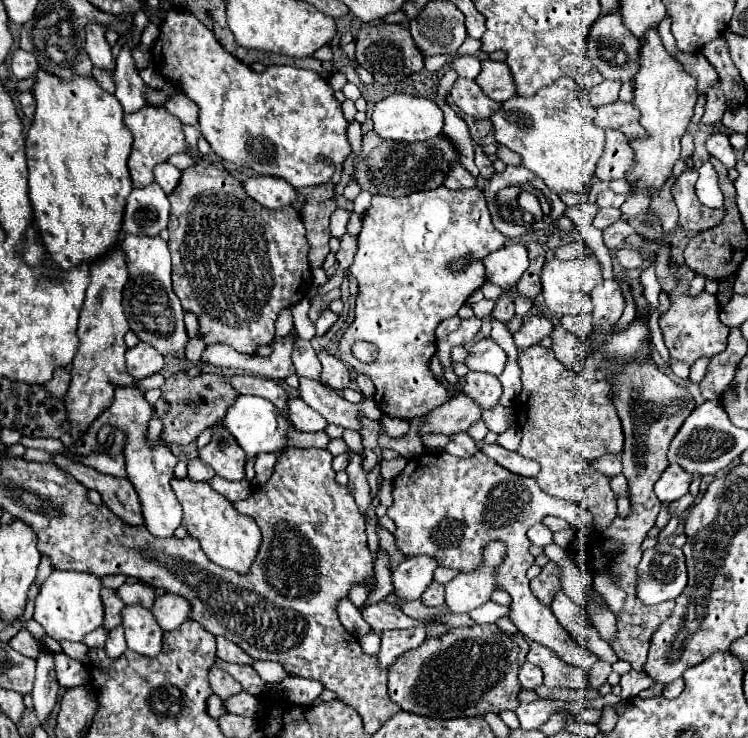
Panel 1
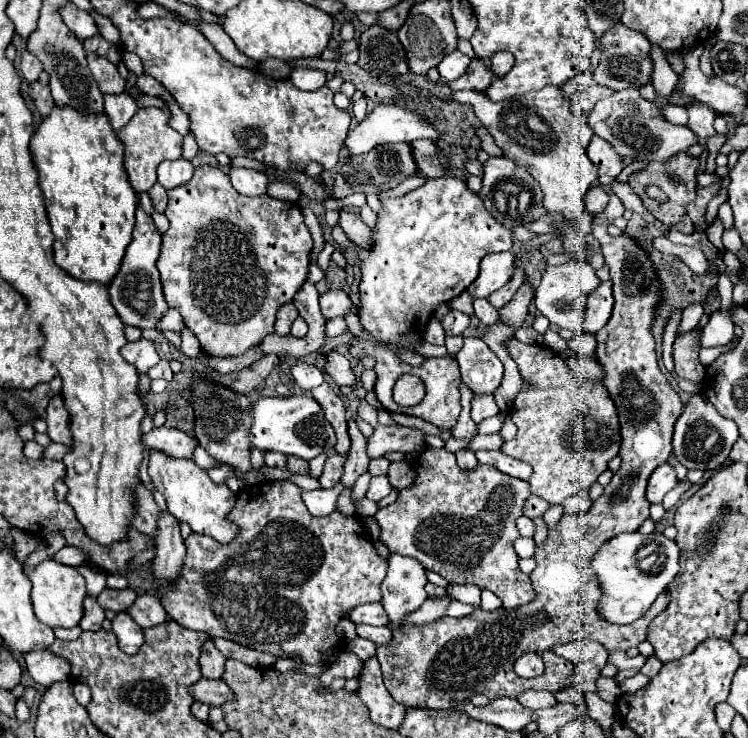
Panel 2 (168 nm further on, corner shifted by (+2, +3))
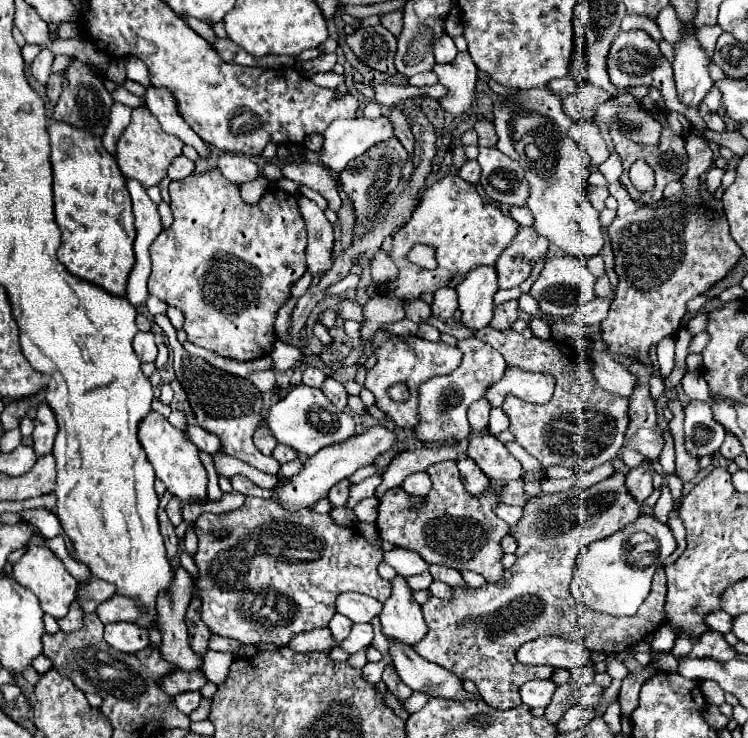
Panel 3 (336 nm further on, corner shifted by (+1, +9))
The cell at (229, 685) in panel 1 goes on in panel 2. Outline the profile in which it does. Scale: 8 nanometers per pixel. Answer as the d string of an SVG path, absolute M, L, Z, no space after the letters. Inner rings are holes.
M207 641L201 649L203 649L203 651L201 651L199 665L201 665L203 677L205 677L205 679L221 679L227 659L223 657L223 653L219 653L219 649L215 649L213 641Z

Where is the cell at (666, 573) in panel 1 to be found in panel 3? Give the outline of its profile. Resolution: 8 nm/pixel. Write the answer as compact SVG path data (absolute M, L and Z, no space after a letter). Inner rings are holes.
M642 515L636 523L630 523L628 527L616 531L614 535L594 541L584 549L574 565L574 577L572 577L572 593L578 601L582 601L586 607L624 617L624 615L634 615L640 607L640 603L648 597L650 593L650 581L658 565L676 549L676 539L672 531L664 525L658 523L652 517ZM634 533L646 533L650 539L638 545L630 545L630 537Z

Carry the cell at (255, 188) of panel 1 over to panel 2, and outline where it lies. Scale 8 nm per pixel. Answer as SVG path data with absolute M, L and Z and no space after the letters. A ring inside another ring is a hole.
M231 169L229 173L233 187L247 195L247 197L259 197L259 195L267 195L267 187L269 187L269 179L263 171L255 171L255 169Z

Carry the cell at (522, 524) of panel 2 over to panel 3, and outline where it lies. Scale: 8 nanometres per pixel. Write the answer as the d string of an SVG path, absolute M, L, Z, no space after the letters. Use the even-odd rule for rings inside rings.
M498 505L498 509L496 509L496 513L498 513L498 517L502 519L502 521L506 521L508 525L512 525L512 523L516 523L518 519L520 519L520 507L514 507L514 505Z

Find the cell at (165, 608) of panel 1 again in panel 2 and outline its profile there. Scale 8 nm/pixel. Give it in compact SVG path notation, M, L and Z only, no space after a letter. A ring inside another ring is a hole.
M145 593L139 595L137 601L133 603L133 607L129 607L129 615L141 625L141 627L155 627L165 623L167 611L163 609L159 597L155 593Z

